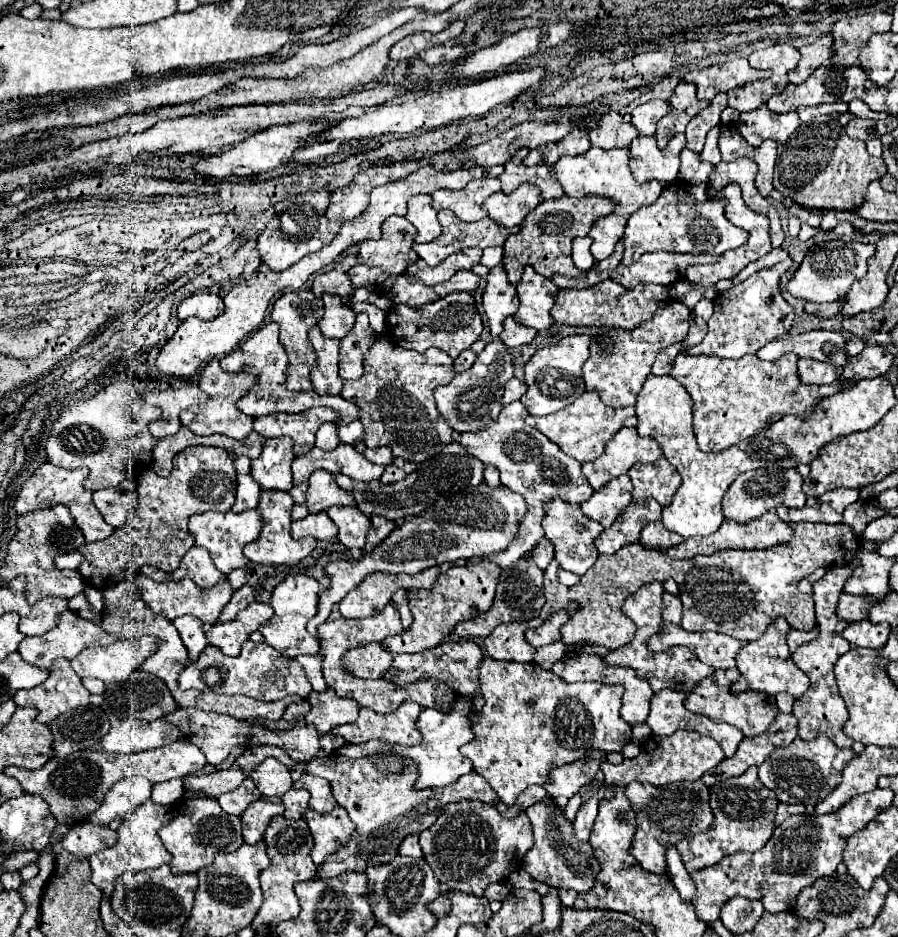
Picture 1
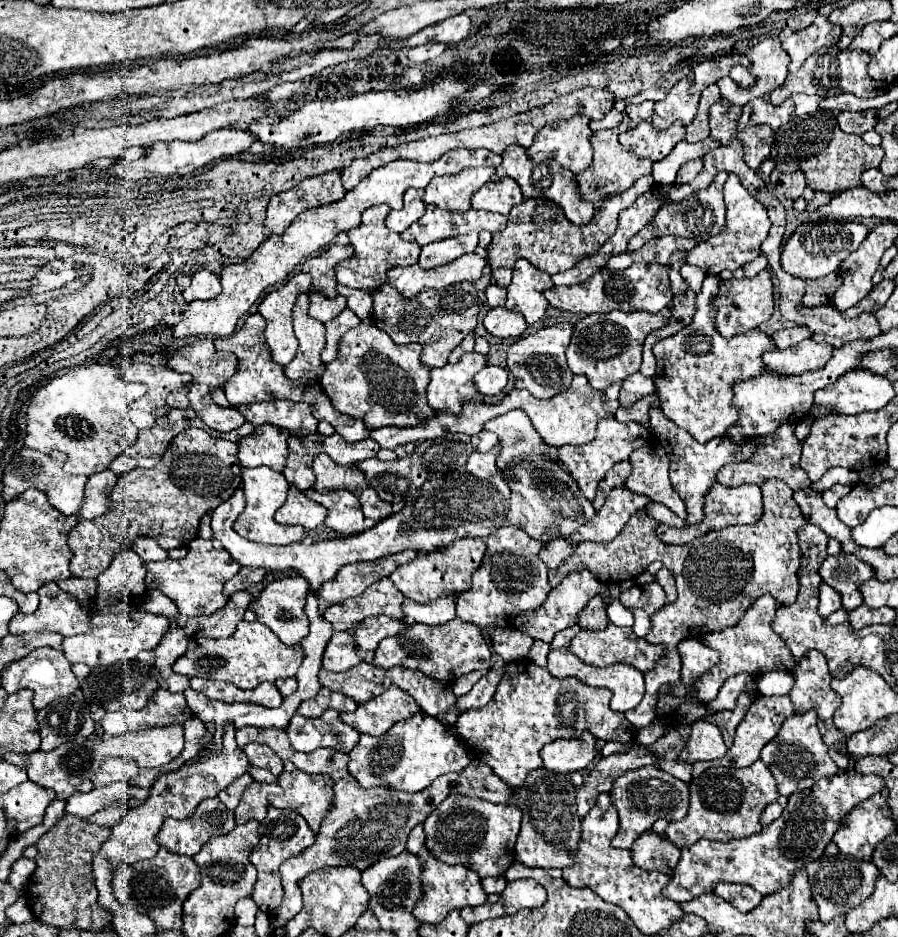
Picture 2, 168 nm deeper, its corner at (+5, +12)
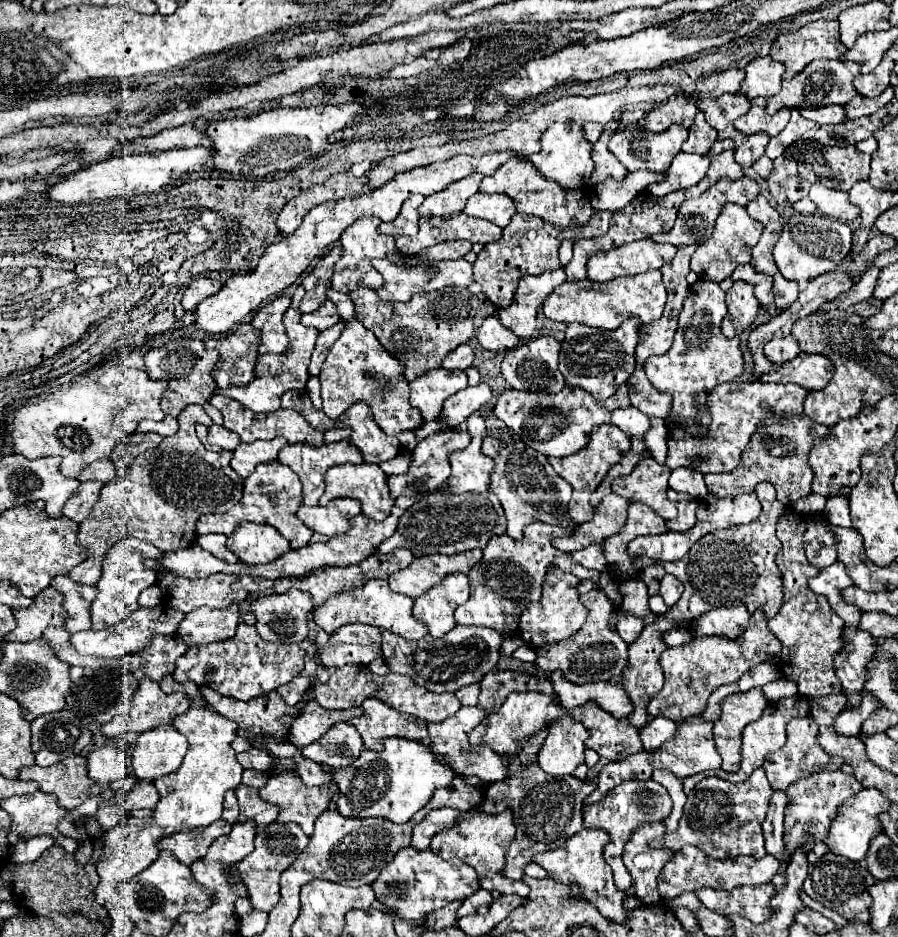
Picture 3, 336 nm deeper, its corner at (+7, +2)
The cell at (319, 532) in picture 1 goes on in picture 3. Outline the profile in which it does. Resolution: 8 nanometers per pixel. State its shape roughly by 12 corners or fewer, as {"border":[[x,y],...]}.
{"border":[[277,460],[259,464],[225,514],[197,534],[229,536],[241,522],[269,524],[297,548],[313,530],[297,518],[301,482]]}

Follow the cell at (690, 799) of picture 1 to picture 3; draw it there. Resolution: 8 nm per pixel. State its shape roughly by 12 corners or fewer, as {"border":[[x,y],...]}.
{"border":[[629,780],[583,810],[589,828],[611,840],[605,860],[619,890],[629,890],[621,860],[625,840],[643,822],[671,812],[655,780]]}

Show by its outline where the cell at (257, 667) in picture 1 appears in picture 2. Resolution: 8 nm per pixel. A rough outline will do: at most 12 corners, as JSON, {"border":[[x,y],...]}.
{"border":[[261,622],[189,640],[173,670],[253,690],[295,676],[299,644]]}

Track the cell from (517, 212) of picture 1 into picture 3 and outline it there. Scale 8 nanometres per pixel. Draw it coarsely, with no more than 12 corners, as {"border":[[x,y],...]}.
{"border":[[477,192],[463,210],[505,228],[517,212],[505,194]]}

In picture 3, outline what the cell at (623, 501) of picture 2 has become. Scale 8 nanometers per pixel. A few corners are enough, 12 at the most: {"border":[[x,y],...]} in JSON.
{"border":[[605,496],[591,522],[553,546],[573,552],[607,540],[625,526],[629,500]]}

